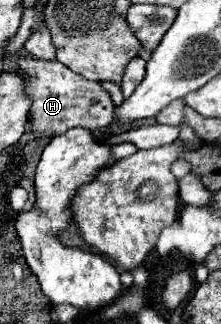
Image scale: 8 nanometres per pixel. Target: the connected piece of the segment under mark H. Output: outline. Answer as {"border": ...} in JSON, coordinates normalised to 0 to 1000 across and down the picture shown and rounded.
{"border":[[[140,173],[77,179],[86,228],[113,247],[113,296],[140,302],[131,377],[140,407],[167,426],[240,426],[258,414],[294,414],[321,395],[475,395],[511,377],[511,309],[457,272],[448,253],[385,247],[376,235],[321,222],[258,185],[186,185]]]}

